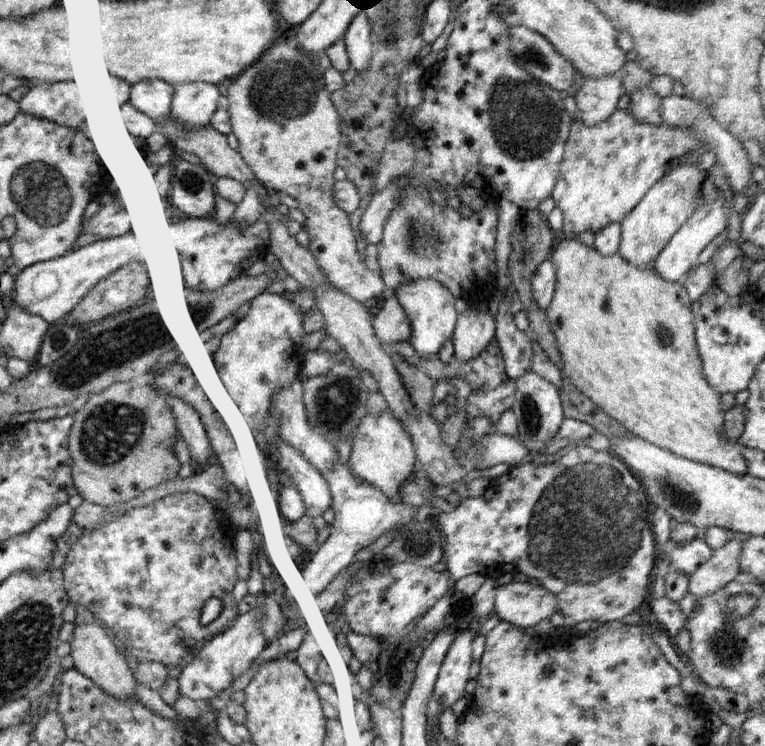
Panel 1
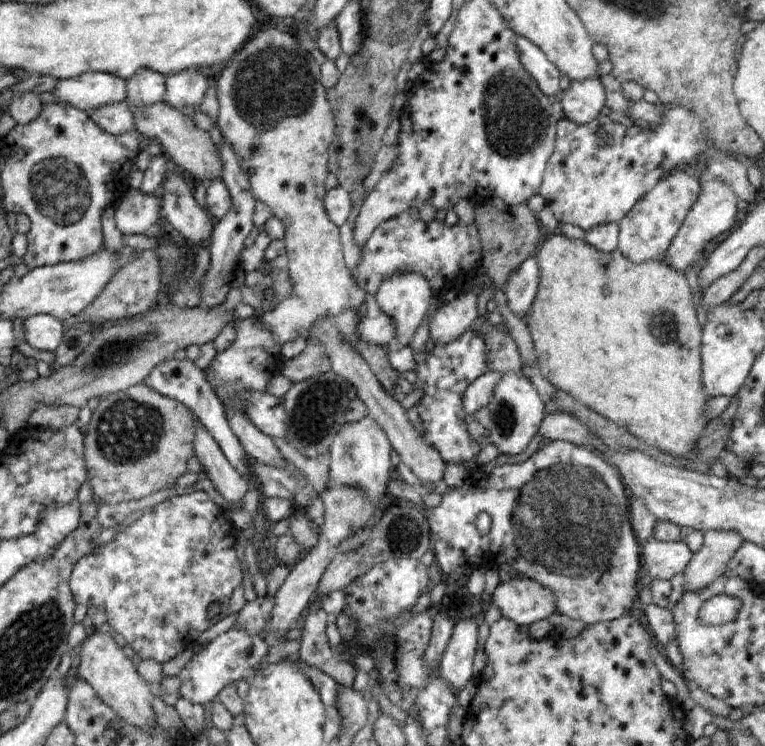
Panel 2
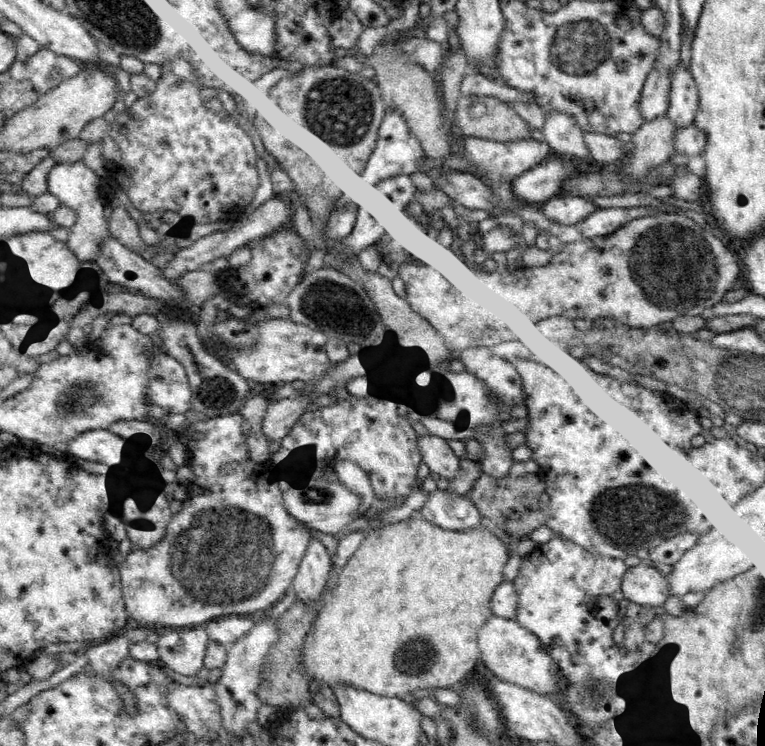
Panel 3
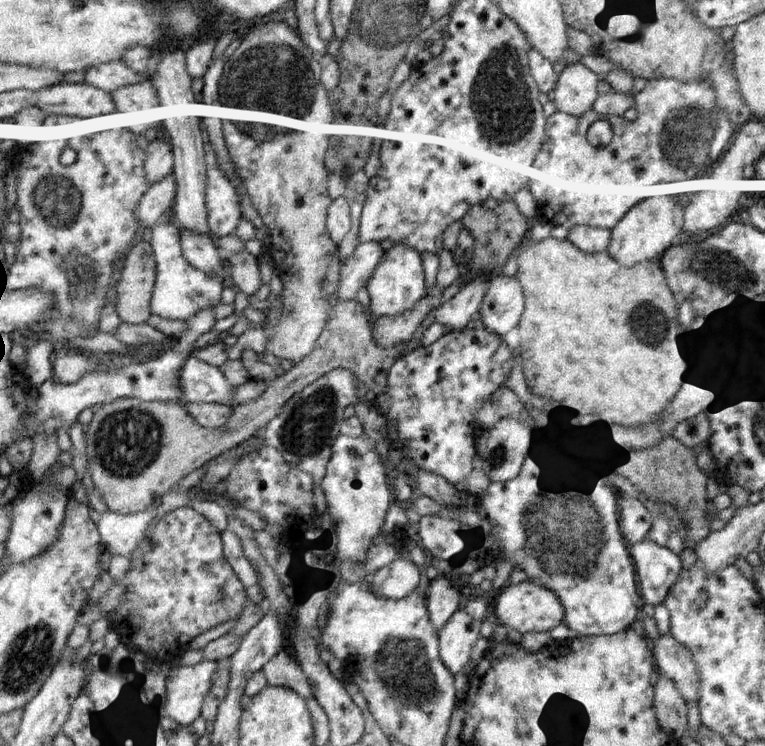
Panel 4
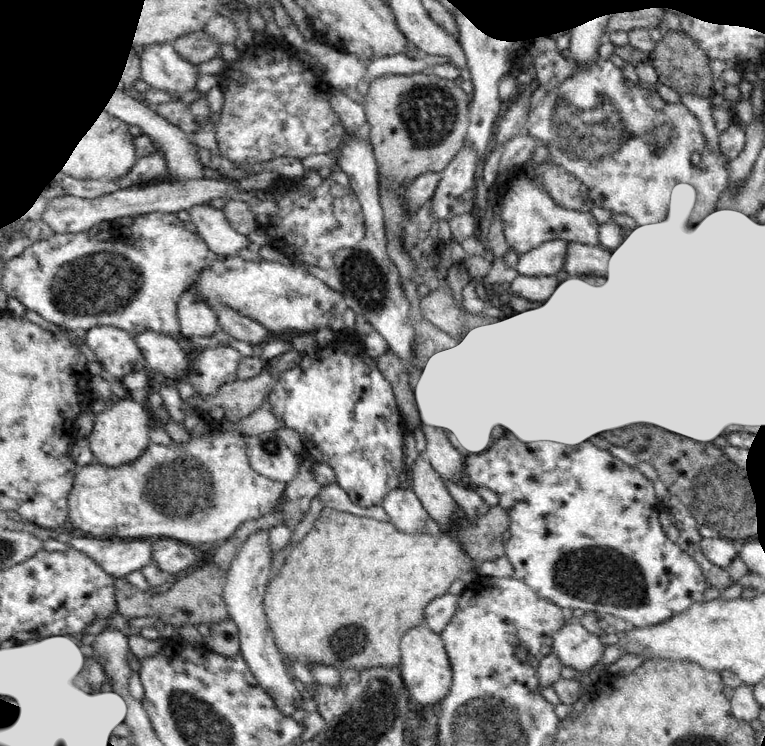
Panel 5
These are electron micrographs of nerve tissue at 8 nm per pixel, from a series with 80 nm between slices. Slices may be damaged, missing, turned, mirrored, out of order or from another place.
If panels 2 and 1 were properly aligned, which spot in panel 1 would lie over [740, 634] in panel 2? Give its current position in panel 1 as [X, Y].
[754, 632]

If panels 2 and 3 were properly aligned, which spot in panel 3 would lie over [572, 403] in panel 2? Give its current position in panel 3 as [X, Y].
[341, 567]

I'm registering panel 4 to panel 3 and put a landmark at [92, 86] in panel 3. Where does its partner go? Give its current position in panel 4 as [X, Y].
[98, 682]

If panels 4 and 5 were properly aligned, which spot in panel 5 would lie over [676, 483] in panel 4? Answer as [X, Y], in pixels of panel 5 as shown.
[184, 610]

